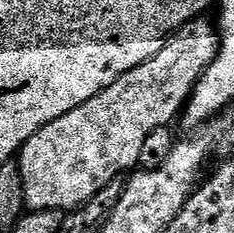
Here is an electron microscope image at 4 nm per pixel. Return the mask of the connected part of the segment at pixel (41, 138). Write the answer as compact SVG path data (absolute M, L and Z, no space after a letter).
M207 18L191 20L176 28L145 62L121 74L117 82L37 130L23 144L17 157L21 178L25 178L28 209L64 213L82 209L122 172L130 173L138 165L145 138L158 127L174 125L174 120L176 123L195 83L202 78L217 51L216 25L212 21L210 24Z

